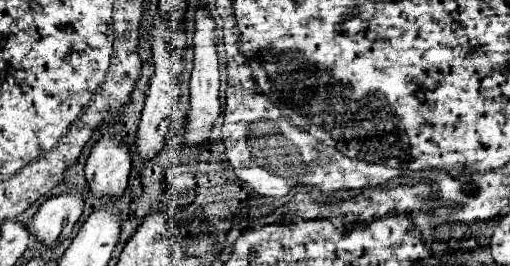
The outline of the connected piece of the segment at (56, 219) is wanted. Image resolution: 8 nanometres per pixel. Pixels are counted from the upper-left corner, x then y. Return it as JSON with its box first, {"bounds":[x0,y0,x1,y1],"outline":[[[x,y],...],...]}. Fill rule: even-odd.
{"bounds":[28,187,84,247],"outline":[[[74,187],[72,193],[56,195],[40,205],[34,219],[28,223],[32,237],[42,241],[48,247],[56,247],[60,241],[68,239],[76,221],[84,211],[82,187]]]}

